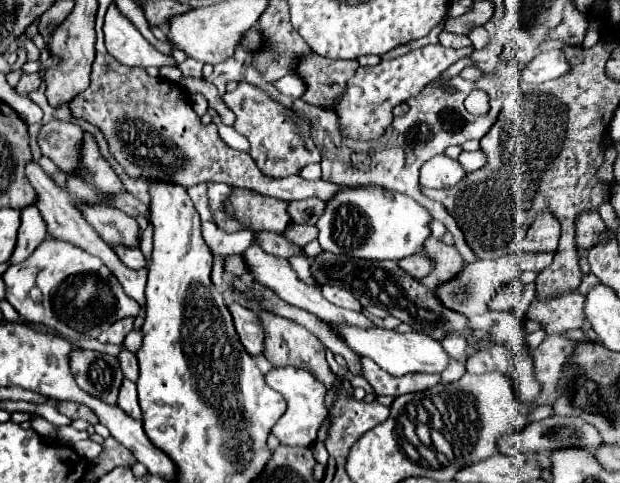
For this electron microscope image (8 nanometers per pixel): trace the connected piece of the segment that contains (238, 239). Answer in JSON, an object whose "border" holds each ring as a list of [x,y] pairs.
{"border":[[[203,222],[203,238],[213,252],[213,266],[211,280],[216,287],[225,282],[225,270],[223,270],[223,258],[231,254],[243,252],[243,248],[249,248],[255,242],[255,234],[251,230],[239,230],[233,234],[227,234],[221,230],[215,222]]]}

